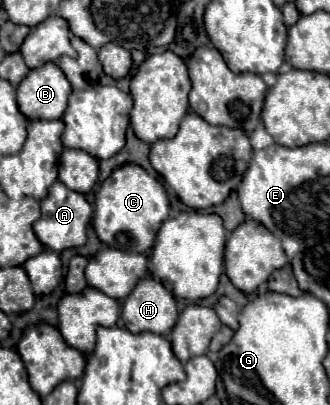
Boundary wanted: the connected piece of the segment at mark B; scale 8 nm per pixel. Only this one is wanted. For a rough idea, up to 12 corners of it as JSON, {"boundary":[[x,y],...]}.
{"boundary":[[48,62],[28,72],[16,102],[28,120],[58,120],[72,92]]}

